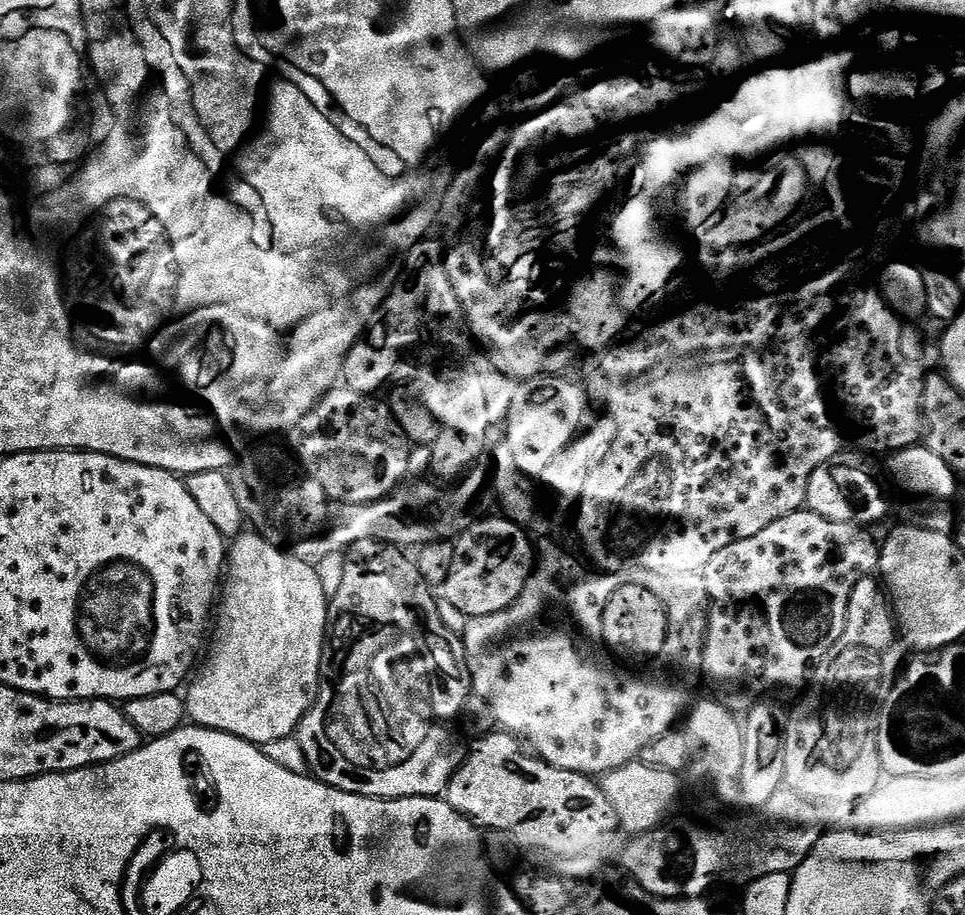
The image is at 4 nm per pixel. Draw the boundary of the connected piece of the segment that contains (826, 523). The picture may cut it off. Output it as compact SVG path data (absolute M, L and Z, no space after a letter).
M801 510L790 514L786 518L778 518L766 530L754 534L754 538L742 538L733 540L726 550L718 550L714 558L704 568L702 573L706 582L710 611L708 613L708 636L704 639L704 667L703 675L712 679L716 687L715 699L719 700L737 714L746 714L754 705L759 704L775 688L800 688L803 689L809 683L818 662L823 661L832 651L832 647L842 638L842 630L846 630L846 610L850 606L850 594L854 590L857 580L863 576L875 573L880 567L880 548L872 541L871 531L865 530L859 524L843 524L822 518L818 514L807 510Z

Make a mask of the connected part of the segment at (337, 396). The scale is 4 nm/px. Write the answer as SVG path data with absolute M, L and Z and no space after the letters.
M337 386L318 401L287 433L286 439L292 443L291 455L298 461L299 467L307 476L314 478L318 486L327 494L329 501L341 504L373 504L386 498L408 476L408 463L412 448L405 438L404 431L398 426L391 407L384 404L375 395L358 390L350 390L347 386Z

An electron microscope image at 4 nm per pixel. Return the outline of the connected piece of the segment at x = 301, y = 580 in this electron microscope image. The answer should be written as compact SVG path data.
M241 534L231 541L230 547L226 552L226 567L222 573L222 587L219 589L218 596L218 607L214 612L214 628L216 624L216 637L212 640L212 649L208 652L208 661L204 664L204 669L200 673L197 671L195 673L194 679L187 685L188 692L184 696L184 707L186 709L186 716L193 725L202 727L202 728L213 728L216 732L229 732L231 736L238 737L239 740L248 740L251 744L257 746L263 746L269 744L270 742L278 742L278 738L286 738L287 736L292 736L295 733L296 729L300 727L302 718L307 714L309 708L312 707L312 702L314 699L314 693L320 683L320 659L324 653L324 641L326 639L326 633L328 631L328 606L330 603L330 597L324 593L322 590L322 582L318 582L318 574L316 573L315 567L311 563L307 564L304 560L299 560L296 556L291 556L288 552L283 552L283 547L277 546L275 543L269 542L267 539L261 538L256 534Z

